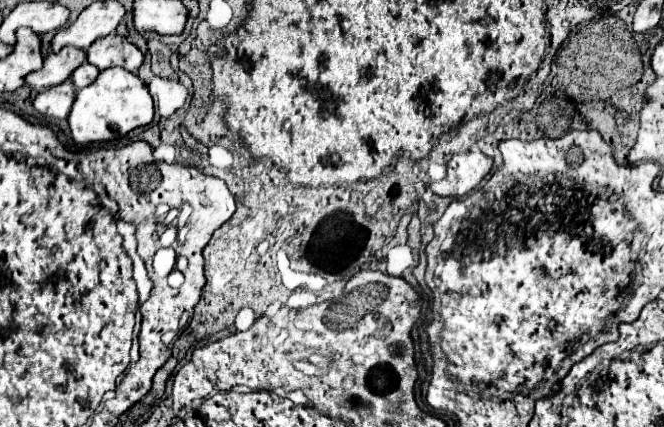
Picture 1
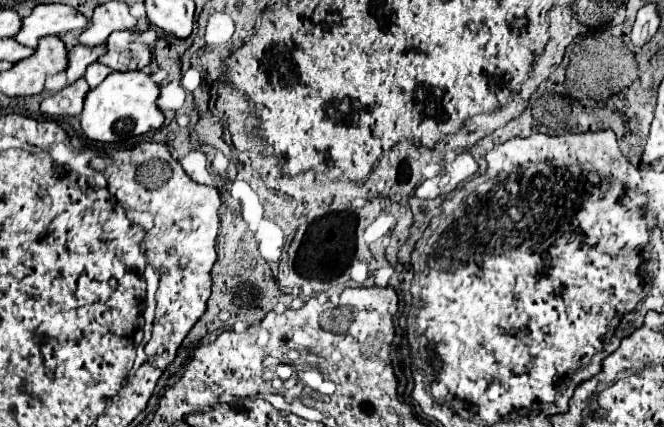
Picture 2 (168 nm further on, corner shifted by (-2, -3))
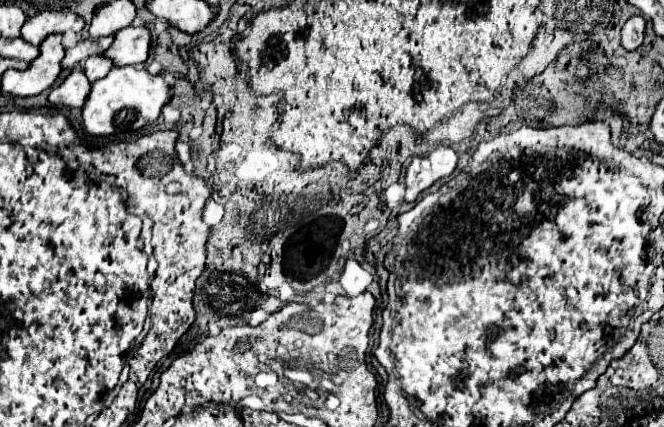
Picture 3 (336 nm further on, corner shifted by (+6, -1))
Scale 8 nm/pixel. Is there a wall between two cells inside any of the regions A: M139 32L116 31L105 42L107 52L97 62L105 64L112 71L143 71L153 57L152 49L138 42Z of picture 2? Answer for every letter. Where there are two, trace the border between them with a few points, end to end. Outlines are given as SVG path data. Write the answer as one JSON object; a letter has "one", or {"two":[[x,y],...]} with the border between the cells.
{"A":"one"}

